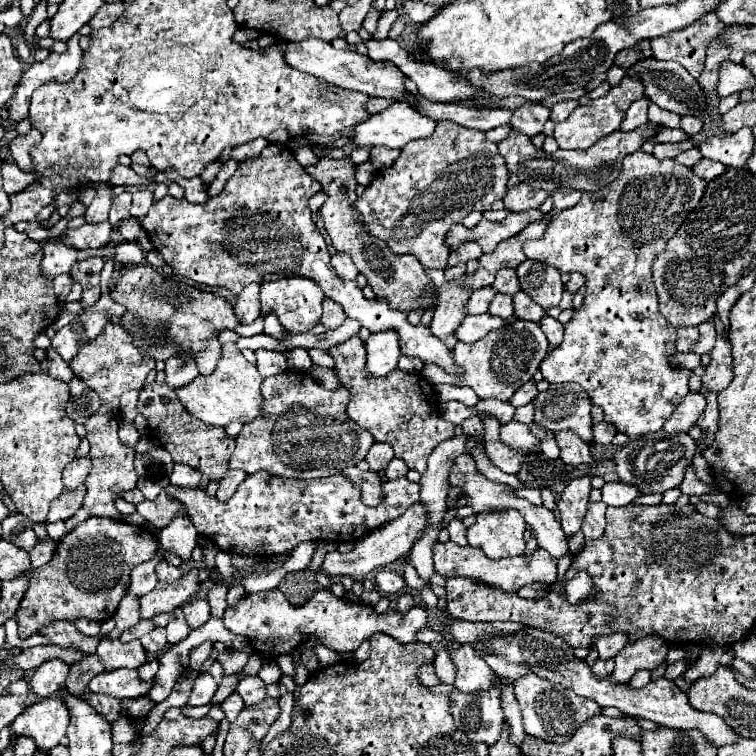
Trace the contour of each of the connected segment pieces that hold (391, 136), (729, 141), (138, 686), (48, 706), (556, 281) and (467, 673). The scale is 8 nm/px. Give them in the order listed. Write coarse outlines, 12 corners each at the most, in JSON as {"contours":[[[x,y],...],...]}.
{"contours":[[[396,102],[354,128],[356,146],[402,148],[434,124]],[[752,130],[708,136],[704,158],[740,168],[754,148]],[[138,670],[102,672],[90,690],[116,698],[148,696],[154,680]],[[42,698],[12,724],[36,746],[58,746],[70,724],[62,698]],[[524,260],[522,290],[544,310],[562,300],[560,272]],[[472,644],[448,650],[454,666],[454,686],[476,692],[496,676]]]}

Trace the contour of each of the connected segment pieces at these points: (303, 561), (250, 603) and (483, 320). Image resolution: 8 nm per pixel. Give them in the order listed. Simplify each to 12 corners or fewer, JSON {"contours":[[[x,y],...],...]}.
{"contours":[[[298,544],[288,562],[280,568],[284,572],[304,570],[312,562],[316,544]],[[278,588],[222,620],[266,662],[312,634],[340,654],[374,632],[404,644],[426,628],[414,606],[378,614],[318,590],[294,606]],[[492,314],[466,316],[456,330],[462,342],[478,342],[488,332],[516,322]]]}

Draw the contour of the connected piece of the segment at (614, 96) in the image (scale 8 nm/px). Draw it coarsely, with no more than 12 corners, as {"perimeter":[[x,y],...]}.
{"perimeter":[[640,74],[556,122],[554,140],[586,150],[616,132],[630,104],[644,98]]}

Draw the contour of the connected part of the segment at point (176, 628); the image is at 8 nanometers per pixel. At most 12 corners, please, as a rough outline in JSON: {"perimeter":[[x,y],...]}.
{"perimeter":[[182,608],[170,612],[168,644],[178,644],[190,634]]}

